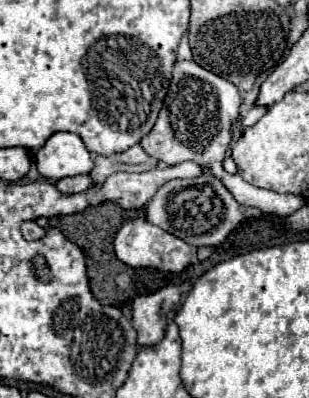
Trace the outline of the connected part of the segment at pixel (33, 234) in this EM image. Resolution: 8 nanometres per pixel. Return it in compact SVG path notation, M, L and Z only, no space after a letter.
M25 221L21 225L21 233L23 233L23 237L27 241L37 241L37 239L41 239L45 235L45 229L41 229L35 221Z

